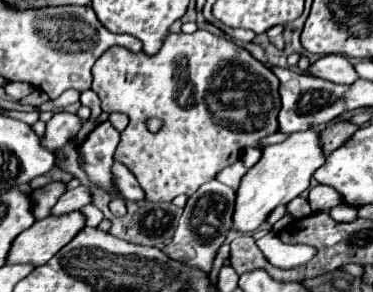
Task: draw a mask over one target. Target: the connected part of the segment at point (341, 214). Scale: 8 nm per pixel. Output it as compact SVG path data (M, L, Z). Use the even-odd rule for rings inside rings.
M341 203L341 205L333 207L333 209L329 211L329 215L331 215L335 221L343 221L343 223L355 221L355 219L357 219L357 207L347 205L347 203Z

